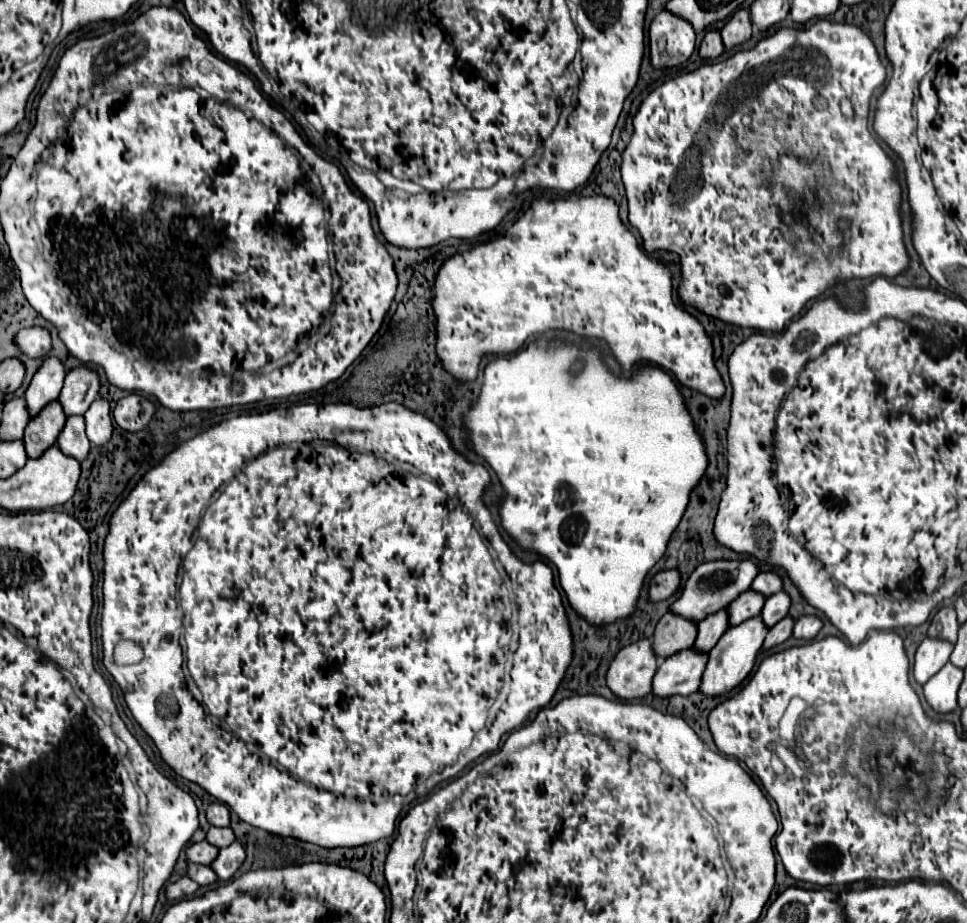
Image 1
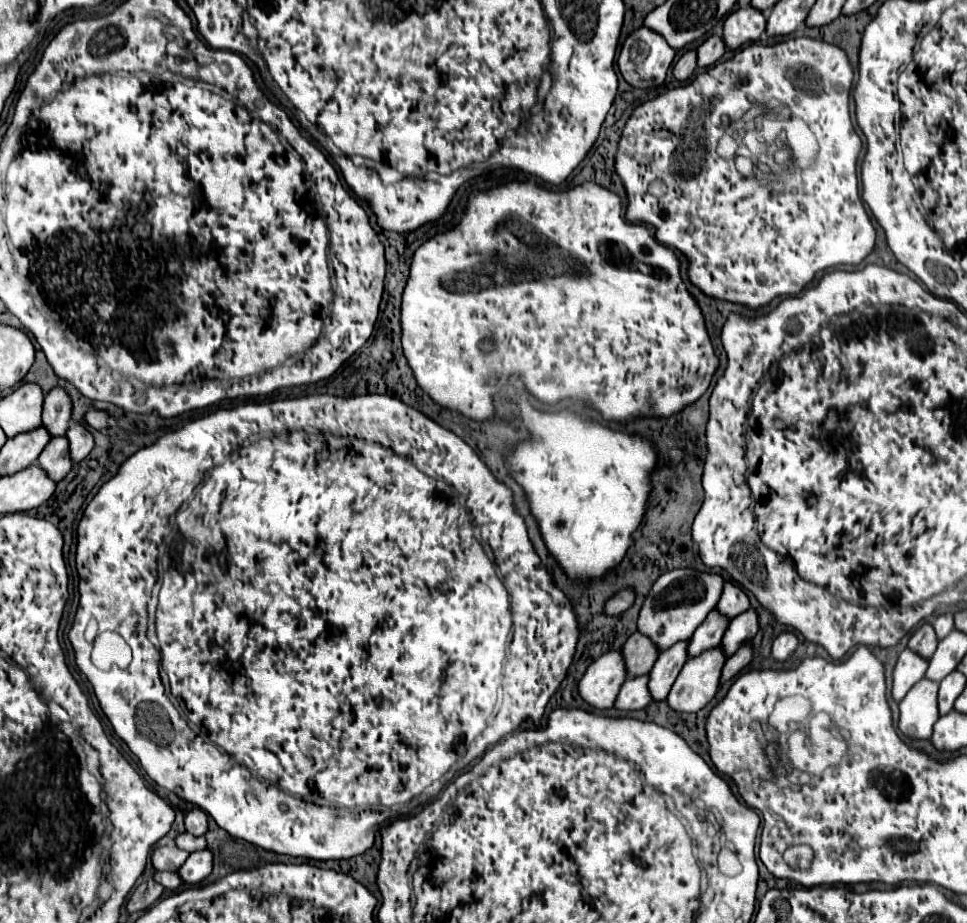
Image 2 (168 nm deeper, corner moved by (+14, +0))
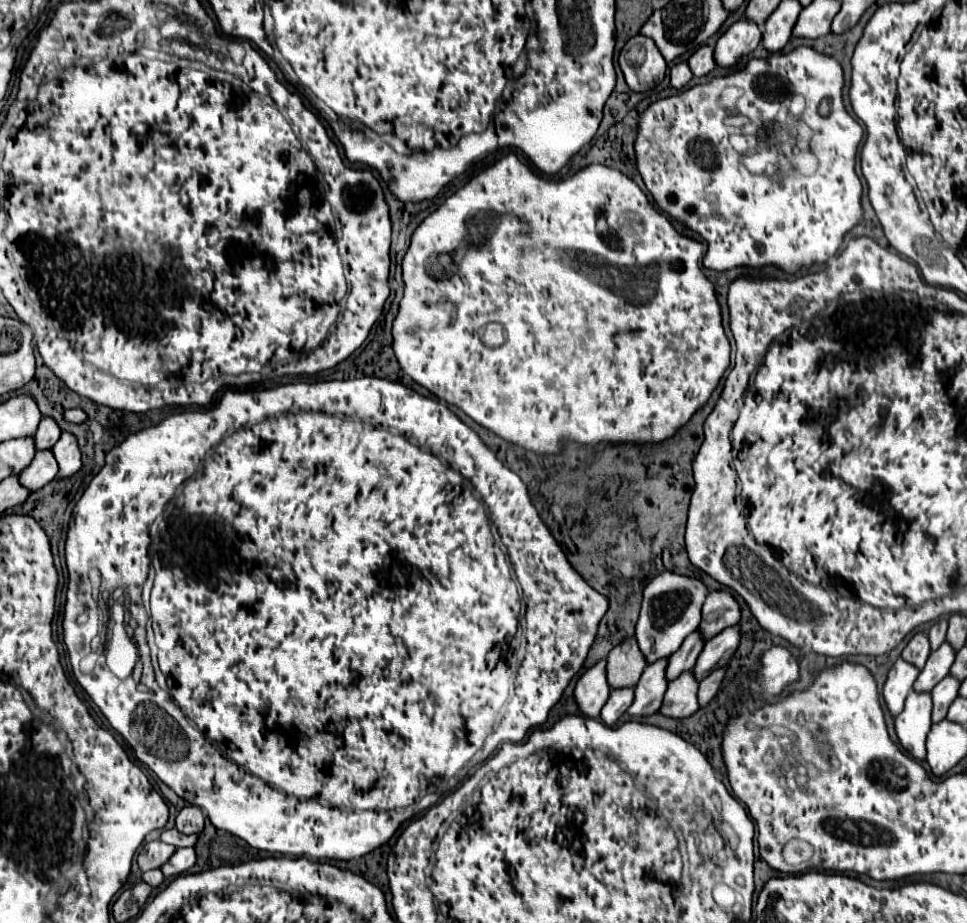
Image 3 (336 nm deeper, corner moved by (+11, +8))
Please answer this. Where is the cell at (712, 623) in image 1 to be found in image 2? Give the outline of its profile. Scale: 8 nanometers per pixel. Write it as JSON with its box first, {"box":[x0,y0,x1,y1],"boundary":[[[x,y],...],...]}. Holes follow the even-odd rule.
{"box":[648,642,688,702],"boundary":[[[680,642],[674,644],[672,648],[668,648],[666,652],[660,652],[656,664],[652,666],[650,674],[648,674],[648,690],[652,694],[654,702],[662,702],[666,700],[676,676],[680,674],[684,662],[686,662],[686,644],[688,642]]]}

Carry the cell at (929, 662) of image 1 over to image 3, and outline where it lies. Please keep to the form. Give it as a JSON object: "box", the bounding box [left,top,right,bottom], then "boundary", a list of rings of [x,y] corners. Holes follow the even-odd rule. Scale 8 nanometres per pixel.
{"box":[883,658,921,716],"boundary":[[[897,658],[893,668],[889,670],[887,682],[883,686],[883,698],[893,716],[897,716],[903,710],[903,702],[905,702],[909,690],[913,688],[919,672],[921,670],[917,666],[913,666],[911,662],[905,662],[903,658]]]}

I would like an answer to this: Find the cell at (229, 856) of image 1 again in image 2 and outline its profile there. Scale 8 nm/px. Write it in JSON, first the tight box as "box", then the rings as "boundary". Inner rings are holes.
{"box":[178,850,212,884],"boundary":[[[208,850],[190,854],[188,860],[182,864],[182,868],[178,868],[178,876],[182,876],[186,884],[196,884],[204,880],[210,872],[212,872],[212,854]]]}

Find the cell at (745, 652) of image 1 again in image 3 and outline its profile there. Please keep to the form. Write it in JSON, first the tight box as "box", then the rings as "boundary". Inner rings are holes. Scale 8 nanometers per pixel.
{"box":[659,670,699,718],"boundary":[[[693,670],[683,672],[679,678],[669,682],[669,688],[665,692],[665,702],[659,712],[671,718],[687,718],[695,714],[699,710],[697,688],[699,680],[695,678]]]}

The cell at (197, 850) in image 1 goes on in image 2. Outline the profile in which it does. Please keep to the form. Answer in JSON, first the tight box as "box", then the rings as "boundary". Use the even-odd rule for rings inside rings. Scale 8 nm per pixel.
{"box":[150,846,188,872],"boundary":[[[158,846],[152,850],[150,862],[152,862],[152,868],[158,872],[164,872],[164,870],[174,872],[176,868],[180,868],[184,864],[186,858],[188,858],[188,852],[176,848],[176,846]]]}

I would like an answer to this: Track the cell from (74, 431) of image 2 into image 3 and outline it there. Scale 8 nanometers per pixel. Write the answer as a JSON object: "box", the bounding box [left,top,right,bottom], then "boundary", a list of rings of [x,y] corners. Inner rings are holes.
{"box":[53,432,81,476],"boundary":[[[63,432],[61,440],[53,446],[53,452],[59,462],[59,476],[71,476],[81,468],[81,450],[75,434]]]}

